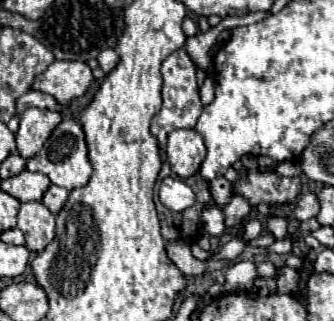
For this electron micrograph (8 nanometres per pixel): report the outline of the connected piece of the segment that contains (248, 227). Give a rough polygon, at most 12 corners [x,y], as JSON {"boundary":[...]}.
{"boundary":[[254,218],[244,224],[242,239],[246,243],[261,234],[262,226]]}

